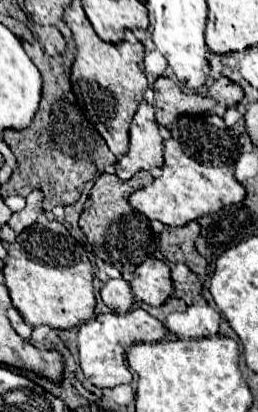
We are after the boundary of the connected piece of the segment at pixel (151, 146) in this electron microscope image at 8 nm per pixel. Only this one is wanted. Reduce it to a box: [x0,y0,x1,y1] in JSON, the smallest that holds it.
[115,101,163,181]

